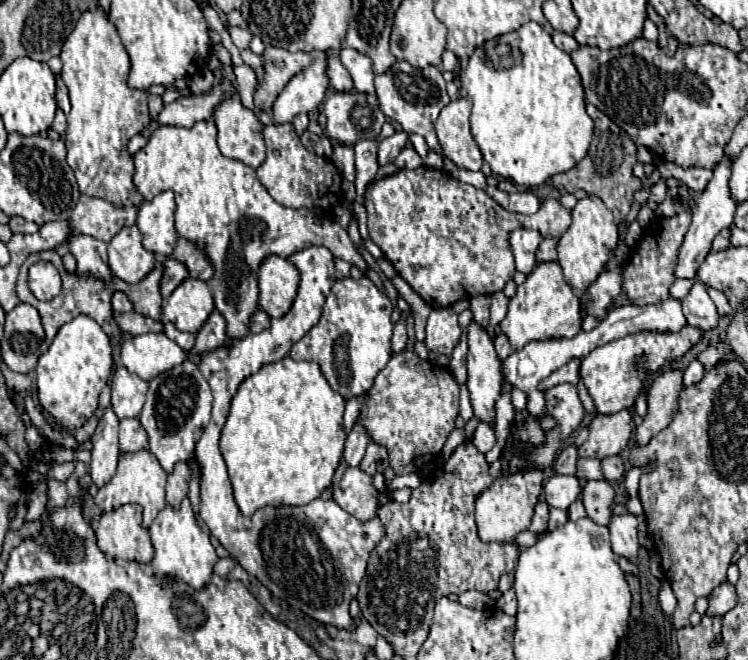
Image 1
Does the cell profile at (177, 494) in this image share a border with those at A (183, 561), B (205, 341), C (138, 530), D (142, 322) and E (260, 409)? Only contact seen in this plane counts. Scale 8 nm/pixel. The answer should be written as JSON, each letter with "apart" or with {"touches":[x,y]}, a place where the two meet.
{"A":{"touches":[179,504]},"B":"apart","C":"apart","D":"apart","E":"apart"}

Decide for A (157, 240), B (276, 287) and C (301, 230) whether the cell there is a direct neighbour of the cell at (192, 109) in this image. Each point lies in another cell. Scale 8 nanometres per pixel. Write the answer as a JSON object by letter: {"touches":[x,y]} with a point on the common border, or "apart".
{"A":"apart","B":"apart","C":{"touches":[186,127]}}

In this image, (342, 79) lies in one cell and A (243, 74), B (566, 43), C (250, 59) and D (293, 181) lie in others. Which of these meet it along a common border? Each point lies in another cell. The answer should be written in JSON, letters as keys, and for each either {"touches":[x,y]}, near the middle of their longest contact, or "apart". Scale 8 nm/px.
{"A":"apart","B":"apart","C":"apart","D":"apart"}

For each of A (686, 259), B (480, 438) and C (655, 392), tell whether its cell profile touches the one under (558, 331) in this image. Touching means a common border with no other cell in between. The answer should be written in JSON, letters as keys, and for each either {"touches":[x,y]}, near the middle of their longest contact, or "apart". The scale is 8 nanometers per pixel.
{"A":"apart","B":"apart","C":"apart"}

